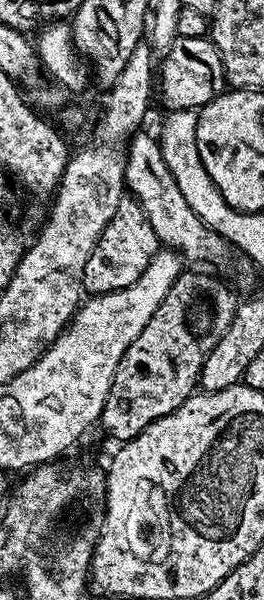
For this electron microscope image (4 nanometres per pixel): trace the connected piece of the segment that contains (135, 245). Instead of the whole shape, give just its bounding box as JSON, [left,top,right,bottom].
[82,196,160,295]

